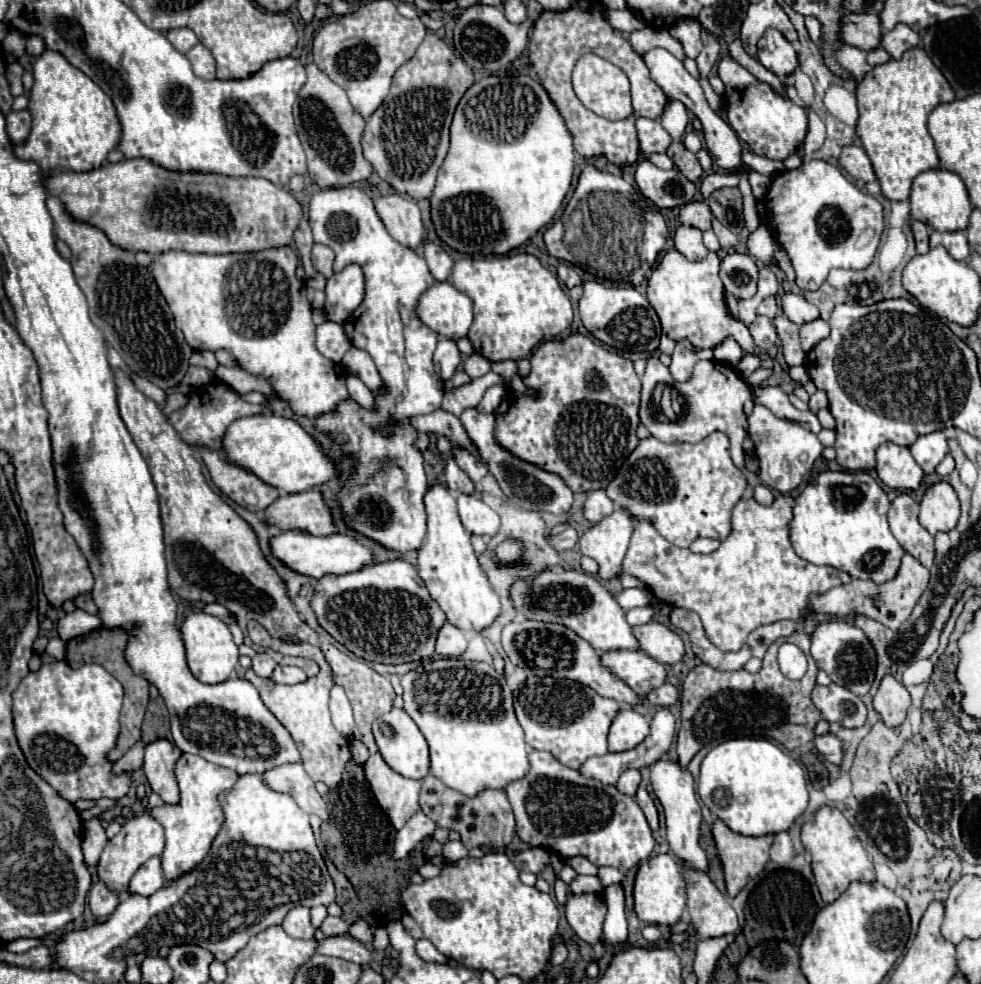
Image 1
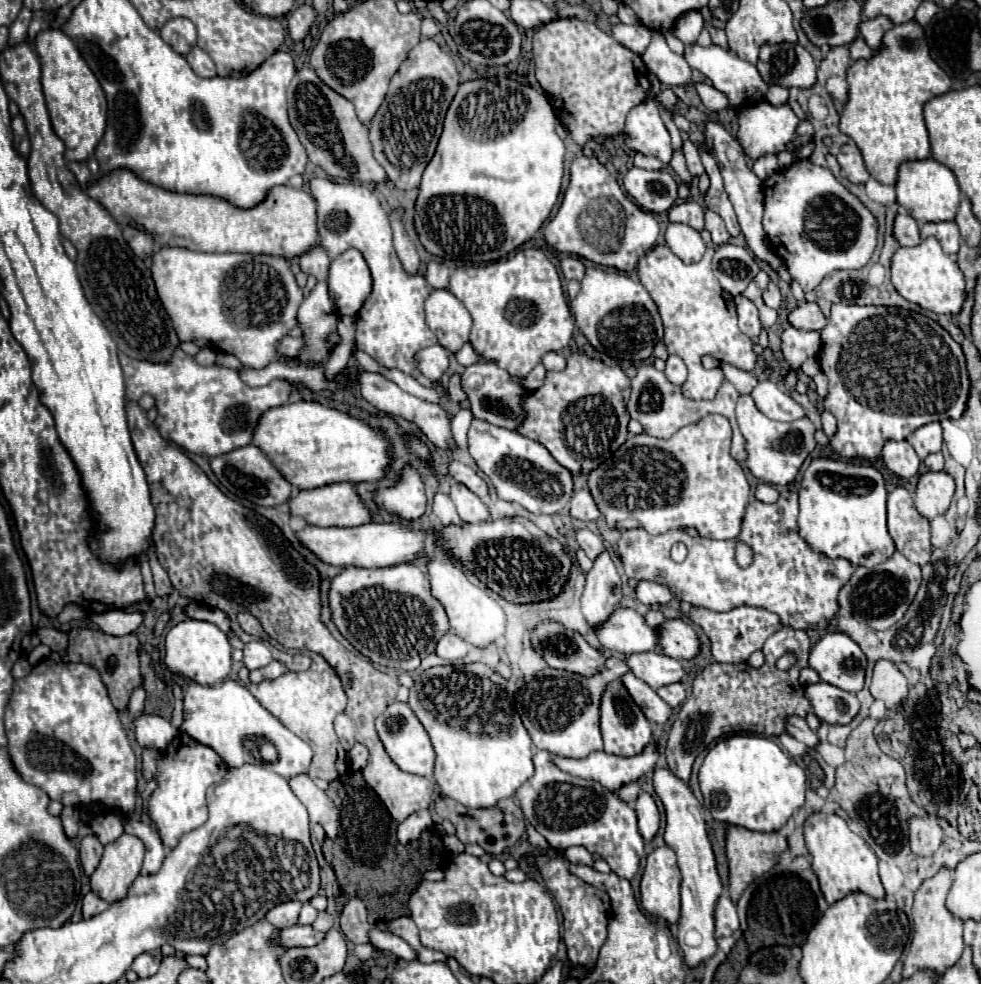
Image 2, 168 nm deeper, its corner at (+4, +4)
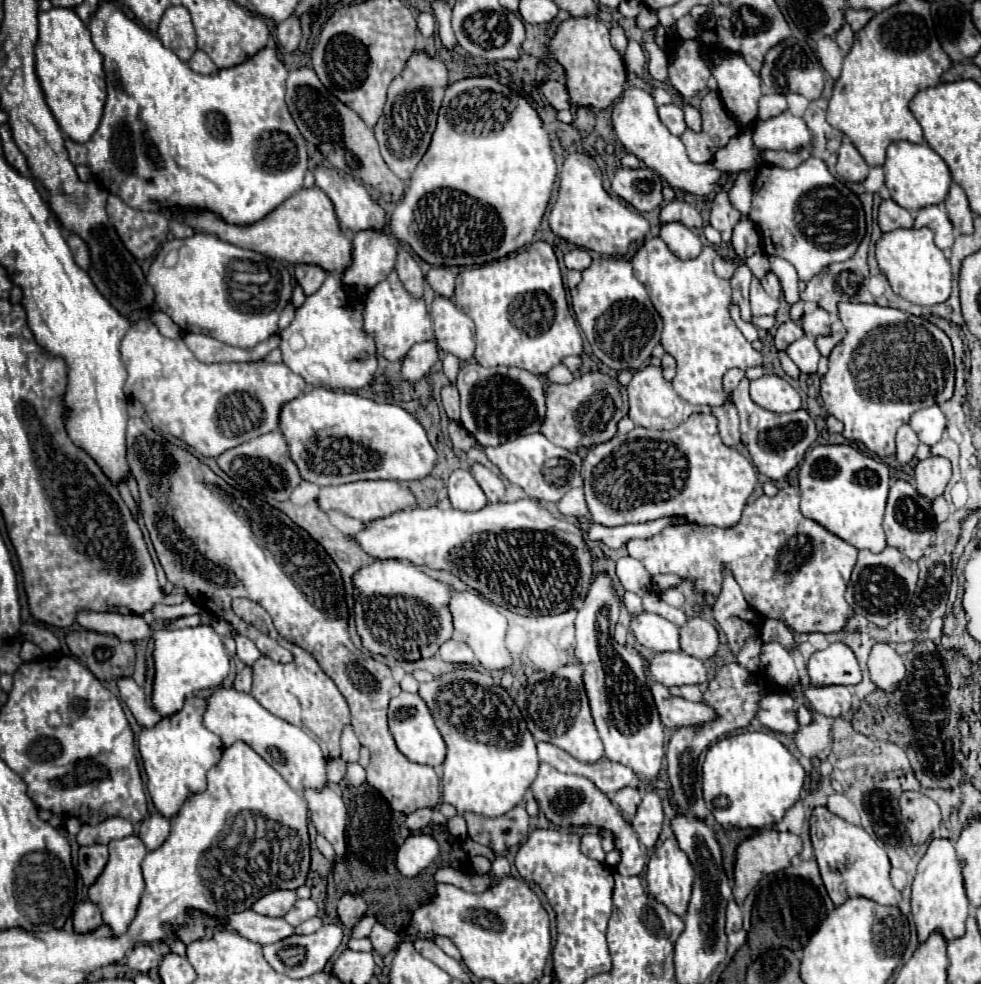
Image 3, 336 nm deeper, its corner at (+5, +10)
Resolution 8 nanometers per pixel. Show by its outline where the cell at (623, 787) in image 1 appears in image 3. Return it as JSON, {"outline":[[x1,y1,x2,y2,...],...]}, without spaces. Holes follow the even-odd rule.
{"outline":[[626,786,626,788,622,788,622,790,618,790,618,792,612,794,612,802,618,804,628,818,634,816,640,800,642,800,640,798,640,792,634,786]]}

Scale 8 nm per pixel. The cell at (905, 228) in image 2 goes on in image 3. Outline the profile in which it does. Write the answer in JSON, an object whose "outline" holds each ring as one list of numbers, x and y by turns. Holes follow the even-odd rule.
{"outline":[[884,200,878,210,878,224,882,232,892,232,896,228,914,228,914,216,894,200]]}

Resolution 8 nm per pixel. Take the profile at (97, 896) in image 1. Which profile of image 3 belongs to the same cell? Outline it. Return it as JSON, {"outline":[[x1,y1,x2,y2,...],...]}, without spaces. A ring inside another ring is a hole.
{"outline":[[90,900,80,902,74,910,74,930,76,932,90,932,102,924,102,914,98,906]]}

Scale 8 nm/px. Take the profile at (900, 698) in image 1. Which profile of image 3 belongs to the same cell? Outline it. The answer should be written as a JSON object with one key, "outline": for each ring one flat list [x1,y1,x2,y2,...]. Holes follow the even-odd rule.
{"outline":[[876,644,868,660,870,678,876,688,884,692,894,692,896,686,906,676,906,666,902,656,890,644]]}

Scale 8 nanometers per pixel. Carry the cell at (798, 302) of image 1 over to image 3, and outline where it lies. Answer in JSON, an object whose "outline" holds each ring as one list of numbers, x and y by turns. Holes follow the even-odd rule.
{"outline":[[816,308,814,312,806,312,800,318,800,324,808,336,820,336,830,334,830,316,826,310]]}

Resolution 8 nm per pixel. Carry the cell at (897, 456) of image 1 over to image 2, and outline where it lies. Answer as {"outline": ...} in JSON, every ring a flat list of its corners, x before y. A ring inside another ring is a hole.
{"outline":[[889,440,883,448,883,460,891,472,895,472,897,476,901,476,905,480,915,476,919,470,919,464,921,464,921,458,917,456,917,452,913,450,913,446,907,440,901,440,901,442]]}

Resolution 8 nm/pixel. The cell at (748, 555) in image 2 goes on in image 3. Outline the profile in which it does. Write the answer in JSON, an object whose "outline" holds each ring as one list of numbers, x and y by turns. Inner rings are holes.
{"outline":[[692,414,686,422,682,422,678,428,670,430,670,432,660,432,660,430,646,430,636,426,634,430,630,430,628,434,616,434,610,442,604,442,602,446,594,446,588,450,584,464,582,464,582,478,584,478,584,494,586,494,586,502,588,502,588,510,592,514,592,520,604,526,622,526,622,524,642,524,642,522,652,522,658,518,668,518,668,516,686,516,688,522,700,524,700,526,720,526,720,528,732,528,740,522,742,510,748,502,748,496,752,494,754,486,756,486,756,474,754,474,754,466,734,448,728,448,722,440,720,440,720,430,718,430,718,418,714,414]]}

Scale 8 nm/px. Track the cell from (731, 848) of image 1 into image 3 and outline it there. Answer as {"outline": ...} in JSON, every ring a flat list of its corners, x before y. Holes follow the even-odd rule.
{"outline":[[760,830,754,836,740,842,736,848,736,864,734,864,734,900,738,904,744,902,746,894,760,882,764,872,782,870,790,864,794,856,798,856,802,850,802,840,790,832,778,832,778,830]]}

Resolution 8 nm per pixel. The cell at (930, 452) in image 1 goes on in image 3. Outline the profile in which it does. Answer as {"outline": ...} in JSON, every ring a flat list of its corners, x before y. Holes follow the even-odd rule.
{"outline":[[930,406,926,410,918,410,912,418,910,418,910,426,912,430,918,434,920,442,934,446,946,426,946,418,942,414,942,410,938,406]]}

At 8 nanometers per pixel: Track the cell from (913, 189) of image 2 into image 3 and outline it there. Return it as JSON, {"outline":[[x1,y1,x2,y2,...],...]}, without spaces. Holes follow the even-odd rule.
{"outline":[[892,142,888,146,886,164,882,168,886,174,886,186,892,194,892,200,910,212,916,212,926,206,942,204,952,184,952,176,946,162,928,144]]}

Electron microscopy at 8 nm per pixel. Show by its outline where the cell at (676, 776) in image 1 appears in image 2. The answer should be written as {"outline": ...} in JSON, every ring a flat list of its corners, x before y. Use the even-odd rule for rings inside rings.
{"outline":[[657,768,653,776,653,786,657,796,661,798,667,814,667,828,665,828,665,842,669,848,675,850,679,870,683,876,681,882,681,918,679,918,679,932,677,942,683,950,683,962,689,968,697,968,705,960,709,960,717,952,715,940,715,904,723,892,721,878,715,868,715,854,705,830,703,808,693,796,691,788,681,782,669,768]]}

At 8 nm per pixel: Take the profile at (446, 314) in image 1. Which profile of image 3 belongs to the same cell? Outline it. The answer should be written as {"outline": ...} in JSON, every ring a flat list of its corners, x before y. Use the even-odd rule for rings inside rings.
{"outline":[[436,296,430,306,436,342,444,352,470,360,474,356,474,322,446,296]]}

